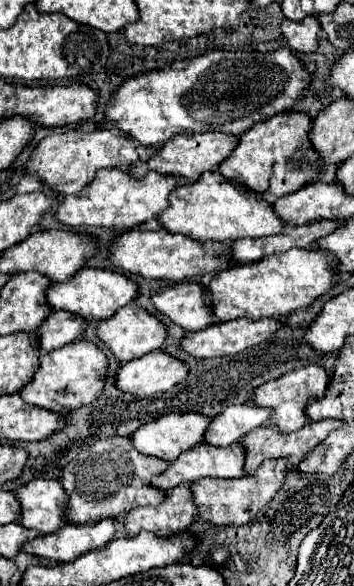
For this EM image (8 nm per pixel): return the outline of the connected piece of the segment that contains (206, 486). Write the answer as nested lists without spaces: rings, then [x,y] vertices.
[[[272,459],[262,463],[258,471],[248,473],[238,479],[212,479],[204,477],[196,483],[190,483],[190,491],[194,497],[194,503],[198,507],[198,517],[212,523],[212,525],[242,525],[248,523],[282,487],[284,475],[288,471],[286,461]]]

